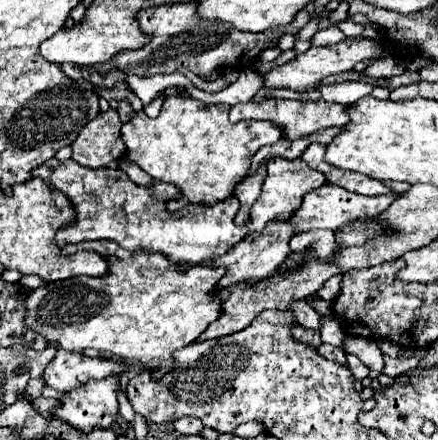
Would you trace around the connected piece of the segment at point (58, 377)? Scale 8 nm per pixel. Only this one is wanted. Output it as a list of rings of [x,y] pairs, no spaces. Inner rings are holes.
[[[59,349],[55,359],[45,367],[43,381],[57,391],[71,391],[89,379],[105,379],[111,373],[123,373],[123,365],[111,359],[91,359],[79,353]]]

